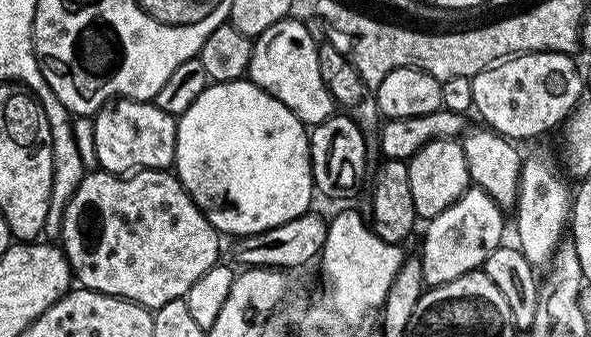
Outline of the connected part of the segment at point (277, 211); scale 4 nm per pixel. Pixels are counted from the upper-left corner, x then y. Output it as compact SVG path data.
M246 77L234 79L228 83L211 83L201 93L201 97L197 97L197 101L193 101L193 105L189 105L189 109L185 109L185 113L178 116L175 124L175 161L173 171L174 174L179 176L179 180L183 182L184 189L191 194L191 199L203 210L205 217L213 224L215 230L224 236L240 237L257 234L273 229L277 225L285 225L285 221L293 221L297 217L308 214L310 207L307 206L311 203L311 195L313 196L311 144L309 142L308 128L288 107L281 105L281 101L277 101L277 97L265 93L256 83L251 82Z

